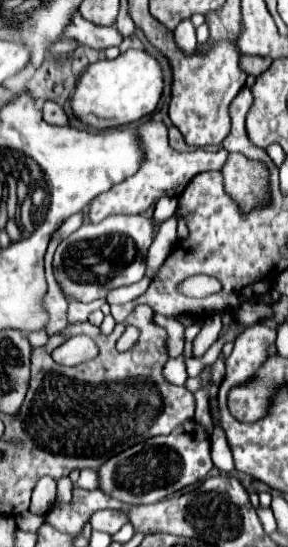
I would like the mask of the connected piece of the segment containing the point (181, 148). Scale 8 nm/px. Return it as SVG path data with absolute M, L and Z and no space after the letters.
M171 126L168 129L168 137L169 137L169 144L173 147L176 151L179 152L187 152L192 151L192 147L189 147L184 139L182 134L180 133L179 129L175 126Z

